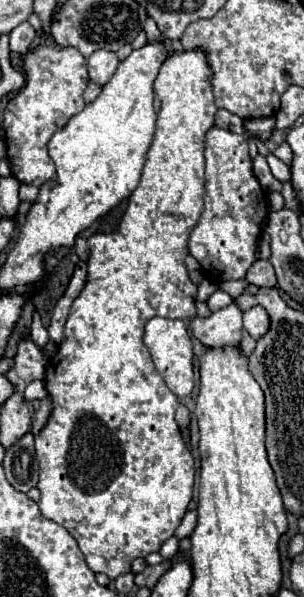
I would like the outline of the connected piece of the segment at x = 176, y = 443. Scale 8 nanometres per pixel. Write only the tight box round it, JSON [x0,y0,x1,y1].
[35,48,217,578]

